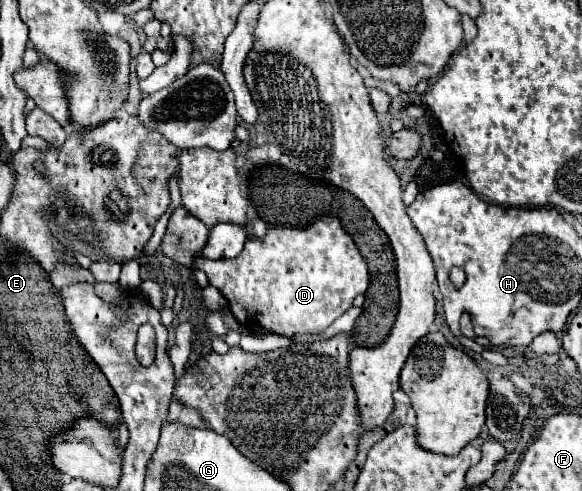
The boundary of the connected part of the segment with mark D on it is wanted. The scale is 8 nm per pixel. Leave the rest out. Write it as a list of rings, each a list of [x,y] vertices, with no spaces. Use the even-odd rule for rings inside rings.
[[[321,217],[307,229],[269,227],[267,235],[261,241],[257,237],[247,239],[243,253],[239,253],[237,257],[215,261],[199,259],[197,267],[207,273],[209,283],[217,287],[221,295],[229,301],[229,309],[241,325],[257,327],[261,331],[285,337],[325,331],[353,305],[353,299],[365,293],[369,287],[367,265],[357,251],[353,239],[343,231],[339,219],[335,217]]]

